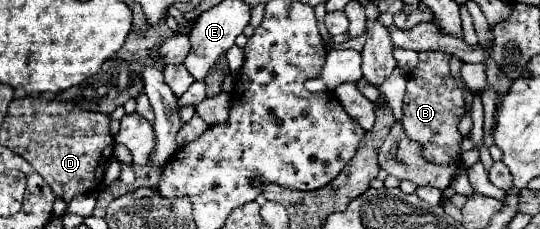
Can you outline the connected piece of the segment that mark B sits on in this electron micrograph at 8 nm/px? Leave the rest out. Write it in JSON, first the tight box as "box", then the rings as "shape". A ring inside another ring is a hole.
{"box":[403,52,465,164],"shape":[[[421,52],[419,66],[407,76],[407,94],[403,98],[403,126],[409,138],[417,140],[423,148],[423,156],[435,164],[459,164],[461,142],[457,126],[465,114],[463,94],[449,74],[451,54],[443,52]]]}

